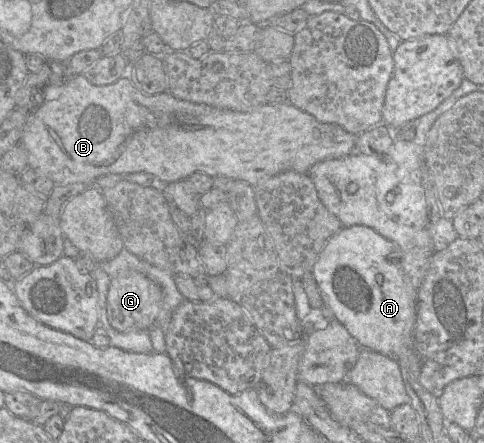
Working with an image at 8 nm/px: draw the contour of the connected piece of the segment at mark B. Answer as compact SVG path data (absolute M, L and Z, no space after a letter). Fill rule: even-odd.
M76 75L63 85L49 85L47 87L41 107L32 112L27 119L20 145L27 154L28 167L50 179L55 186L64 186L72 183L91 185L105 175L137 172L150 173L165 182L173 183L186 179L195 172L203 172L212 178L226 176L234 180L247 182L254 187L261 180L265 180L281 172L295 171L298 173L308 173L310 168L318 162L350 155L355 151L356 139L356 135L347 132L338 125L319 122L312 115L298 109L289 102L276 105L264 103L251 112L236 112L207 104L180 100L172 96L169 92L147 95L137 89L127 75L122 76L112 84L104 86L93 85L83 75Z

